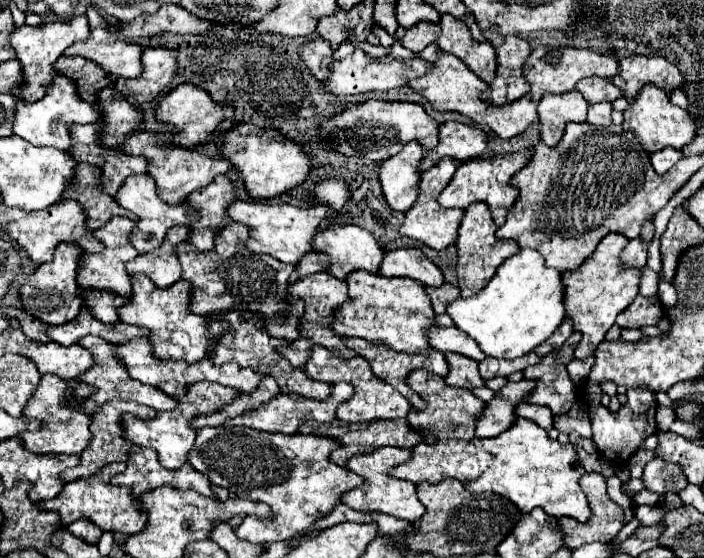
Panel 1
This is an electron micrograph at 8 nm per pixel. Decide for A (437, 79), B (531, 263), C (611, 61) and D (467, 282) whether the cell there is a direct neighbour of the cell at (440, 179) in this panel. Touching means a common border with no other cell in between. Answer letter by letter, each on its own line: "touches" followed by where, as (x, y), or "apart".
A: apart
B: apart
C: apart
D: touches (459, 227)

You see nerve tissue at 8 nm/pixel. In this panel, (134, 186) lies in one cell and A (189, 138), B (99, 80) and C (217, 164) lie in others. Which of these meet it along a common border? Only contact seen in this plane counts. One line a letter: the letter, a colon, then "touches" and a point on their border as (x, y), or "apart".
A: apart
B: apart
C: touches (159, 194)

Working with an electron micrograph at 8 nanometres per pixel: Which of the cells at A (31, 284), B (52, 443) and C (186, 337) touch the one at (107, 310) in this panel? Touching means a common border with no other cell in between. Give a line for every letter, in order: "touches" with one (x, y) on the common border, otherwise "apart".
A: touches (84, 298)
B: apart
C: touches (119, 308)

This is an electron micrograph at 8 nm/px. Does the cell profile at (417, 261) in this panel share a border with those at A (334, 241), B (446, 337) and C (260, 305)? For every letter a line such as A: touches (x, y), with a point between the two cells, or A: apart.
A: touches (381, 261)
B: apart
C: apart

